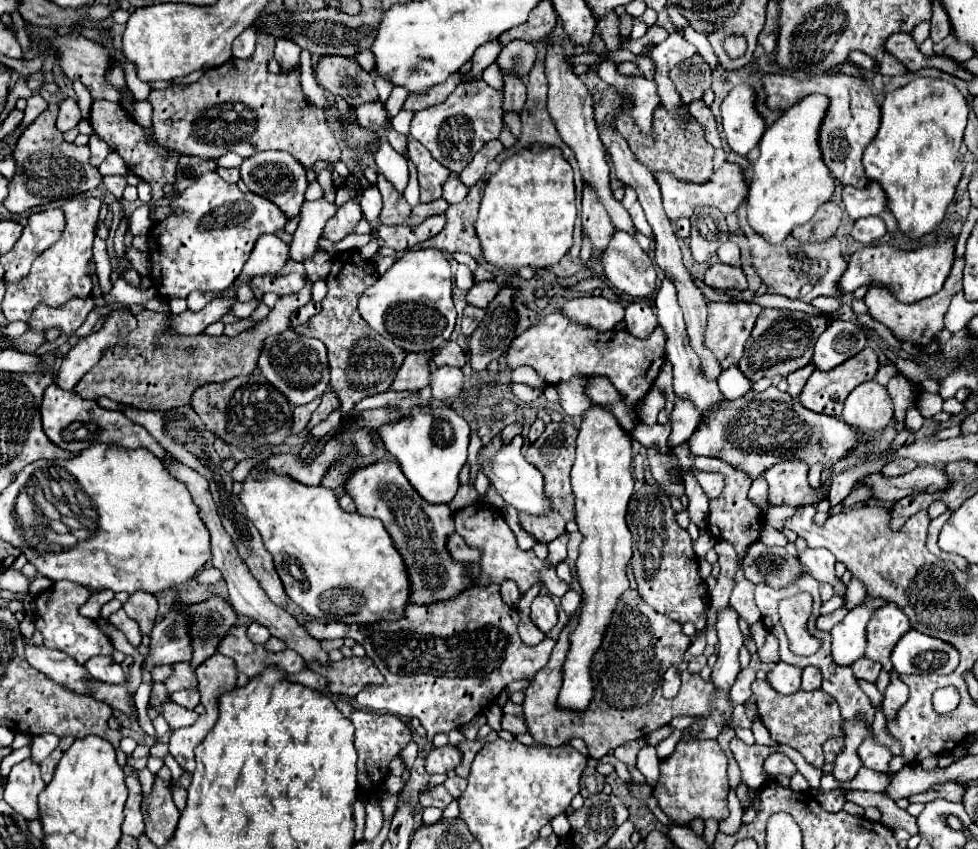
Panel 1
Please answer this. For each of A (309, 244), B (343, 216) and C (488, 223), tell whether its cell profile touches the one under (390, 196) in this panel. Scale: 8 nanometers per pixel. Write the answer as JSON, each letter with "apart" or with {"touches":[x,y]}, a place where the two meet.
{"A":"apart","B":"apart","C":"apart"}

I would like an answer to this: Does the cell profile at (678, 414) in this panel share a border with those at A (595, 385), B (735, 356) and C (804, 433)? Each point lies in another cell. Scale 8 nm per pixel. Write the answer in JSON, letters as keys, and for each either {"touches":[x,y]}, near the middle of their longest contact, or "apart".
{"A":"apart","B":"apart","C":{"touches":[693,433]}}

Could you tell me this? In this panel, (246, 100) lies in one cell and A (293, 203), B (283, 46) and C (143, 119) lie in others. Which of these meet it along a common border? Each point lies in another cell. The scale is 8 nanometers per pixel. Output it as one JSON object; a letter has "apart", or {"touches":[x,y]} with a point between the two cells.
{"A":{"touches":[280,150]},"B":{"touches":[273,48]},"C":{"touches":[152,117]}}

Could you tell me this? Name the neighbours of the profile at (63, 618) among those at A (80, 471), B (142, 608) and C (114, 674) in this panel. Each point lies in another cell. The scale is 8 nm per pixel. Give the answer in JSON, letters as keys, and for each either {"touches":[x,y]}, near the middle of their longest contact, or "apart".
{"A":{"touches":[74,583]},"B":"apart","C":{"touches":[96,655]}}

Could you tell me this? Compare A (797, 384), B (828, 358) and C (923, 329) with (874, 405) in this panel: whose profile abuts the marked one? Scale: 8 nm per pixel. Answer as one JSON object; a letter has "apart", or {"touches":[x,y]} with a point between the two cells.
{"A":"apart","B":"apart","C":"apart"}

